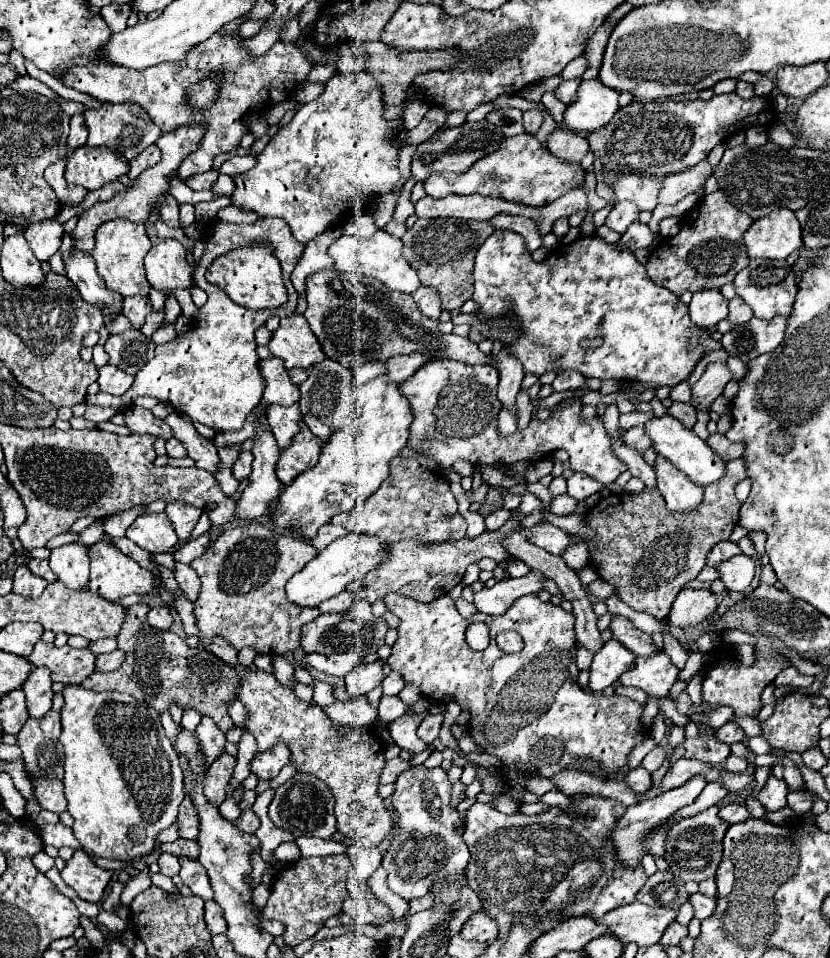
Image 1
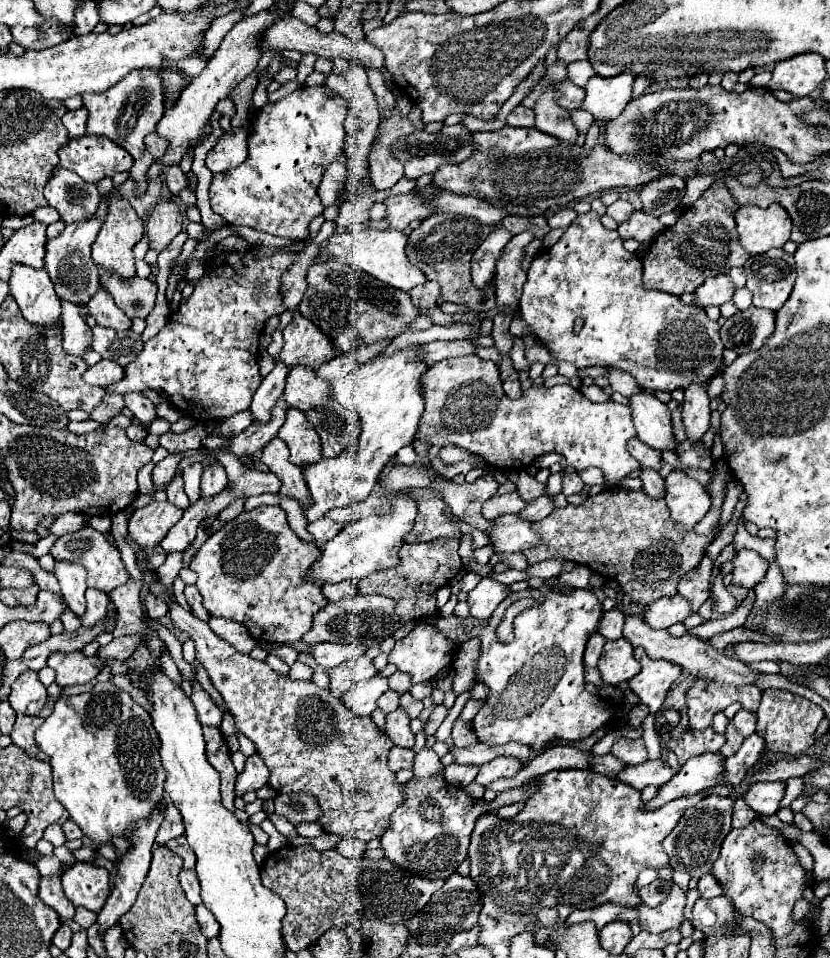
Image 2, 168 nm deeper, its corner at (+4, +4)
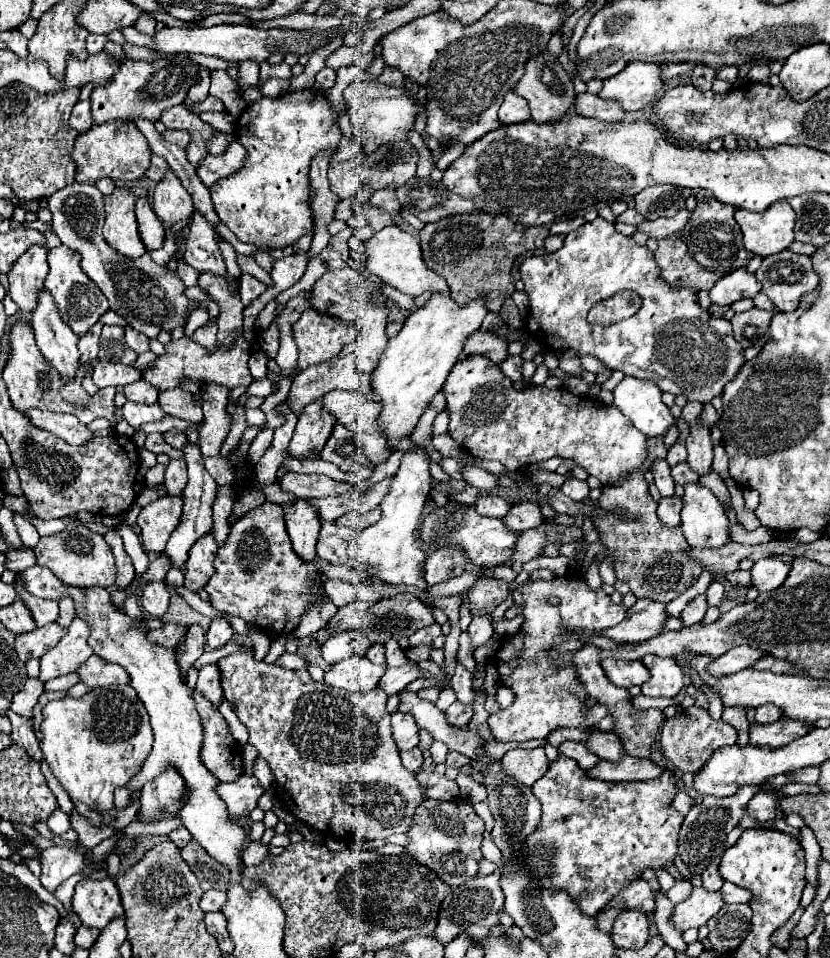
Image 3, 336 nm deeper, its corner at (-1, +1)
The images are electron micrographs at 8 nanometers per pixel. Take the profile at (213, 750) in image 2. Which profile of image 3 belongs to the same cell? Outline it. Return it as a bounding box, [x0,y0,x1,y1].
[194,690,242,782]

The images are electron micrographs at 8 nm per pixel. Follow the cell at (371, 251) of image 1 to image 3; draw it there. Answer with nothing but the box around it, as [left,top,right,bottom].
[368,226,448,296]

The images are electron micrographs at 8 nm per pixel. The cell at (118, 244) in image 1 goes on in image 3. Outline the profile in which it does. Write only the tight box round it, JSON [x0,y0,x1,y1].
[104,186,146,258]

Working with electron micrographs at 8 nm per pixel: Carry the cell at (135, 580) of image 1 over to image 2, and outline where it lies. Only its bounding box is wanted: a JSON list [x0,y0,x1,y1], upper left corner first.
[51,527,129,593]

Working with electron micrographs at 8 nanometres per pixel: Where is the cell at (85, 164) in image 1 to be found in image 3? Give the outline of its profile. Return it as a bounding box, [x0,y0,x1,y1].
[72,122,150,184]

